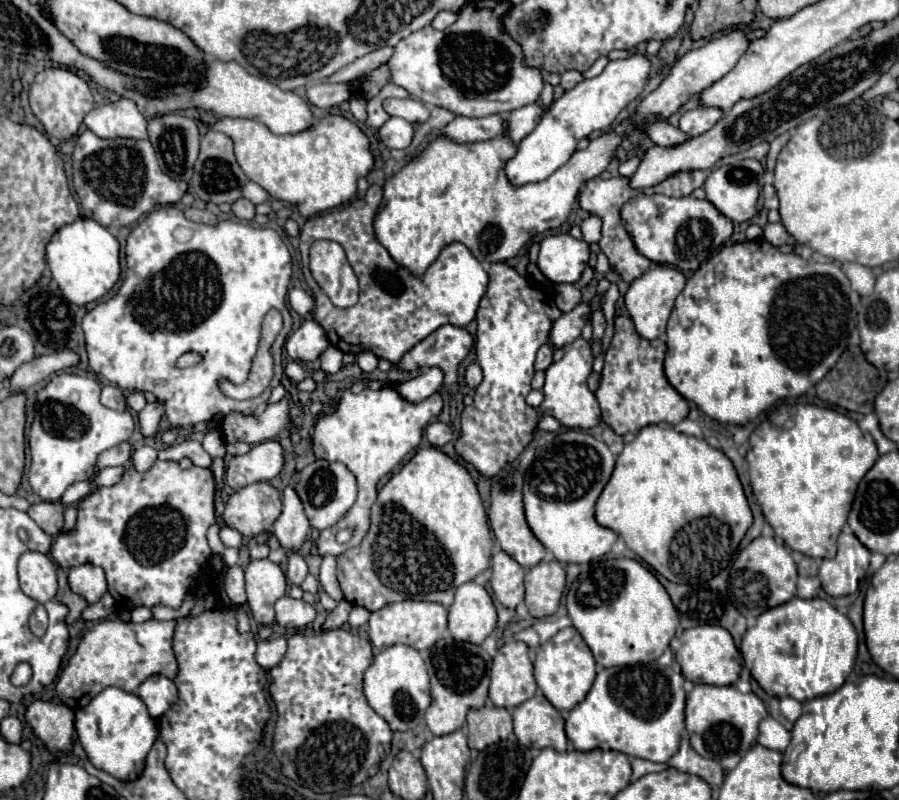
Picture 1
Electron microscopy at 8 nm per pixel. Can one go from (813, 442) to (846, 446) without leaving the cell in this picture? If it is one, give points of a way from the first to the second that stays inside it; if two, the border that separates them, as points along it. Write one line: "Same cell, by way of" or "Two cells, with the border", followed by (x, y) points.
Same cell, by way of (830, 445)

